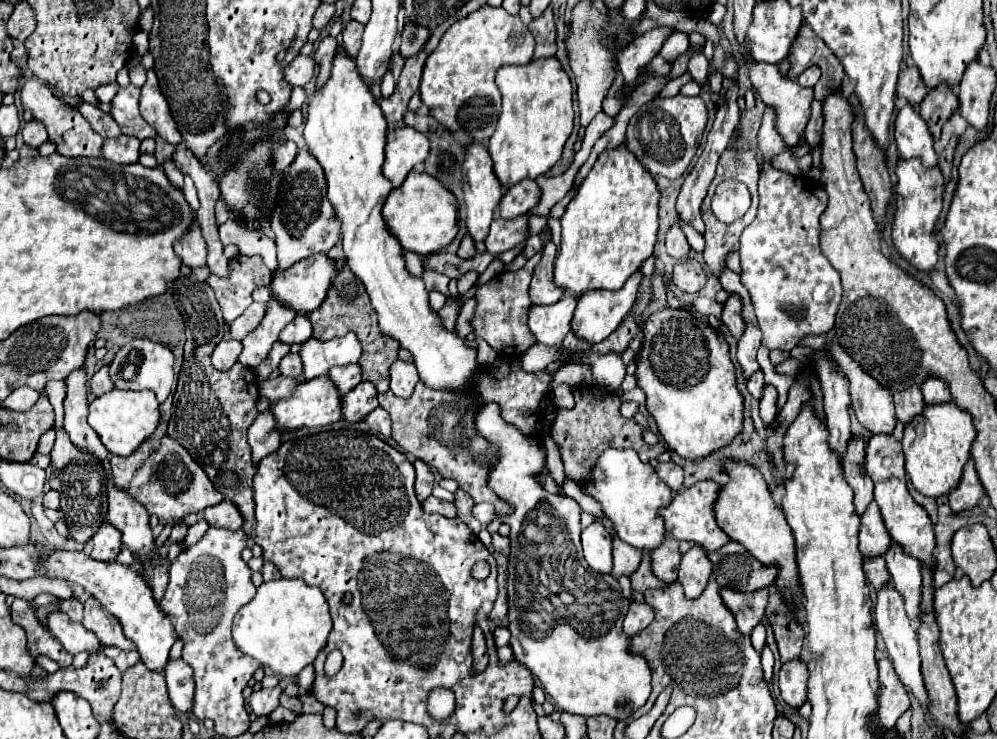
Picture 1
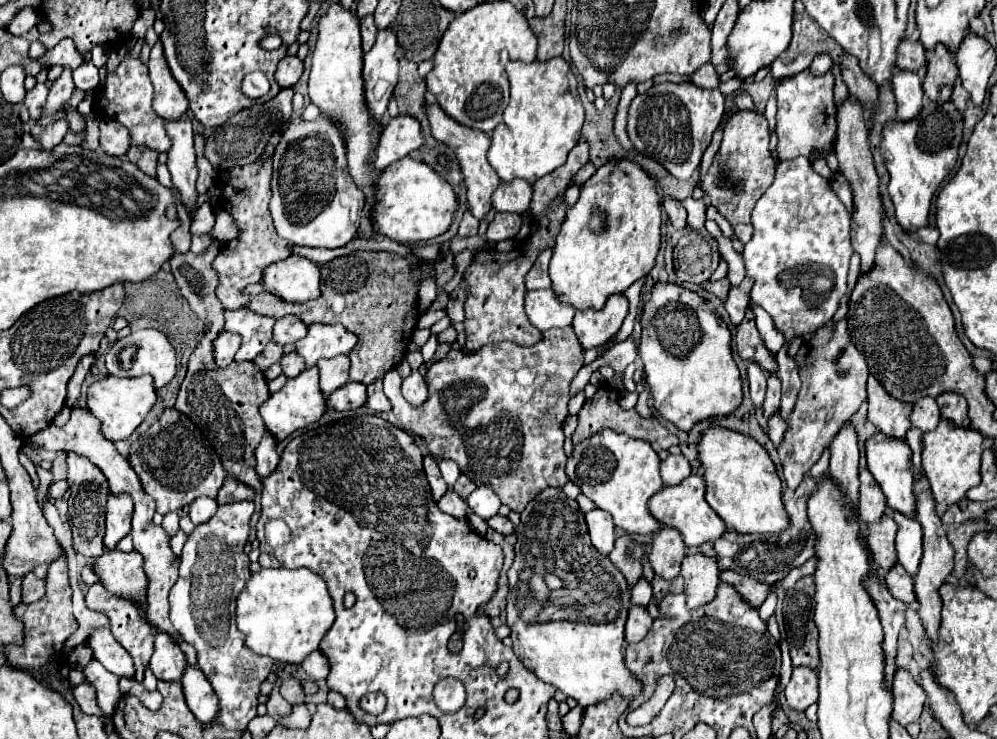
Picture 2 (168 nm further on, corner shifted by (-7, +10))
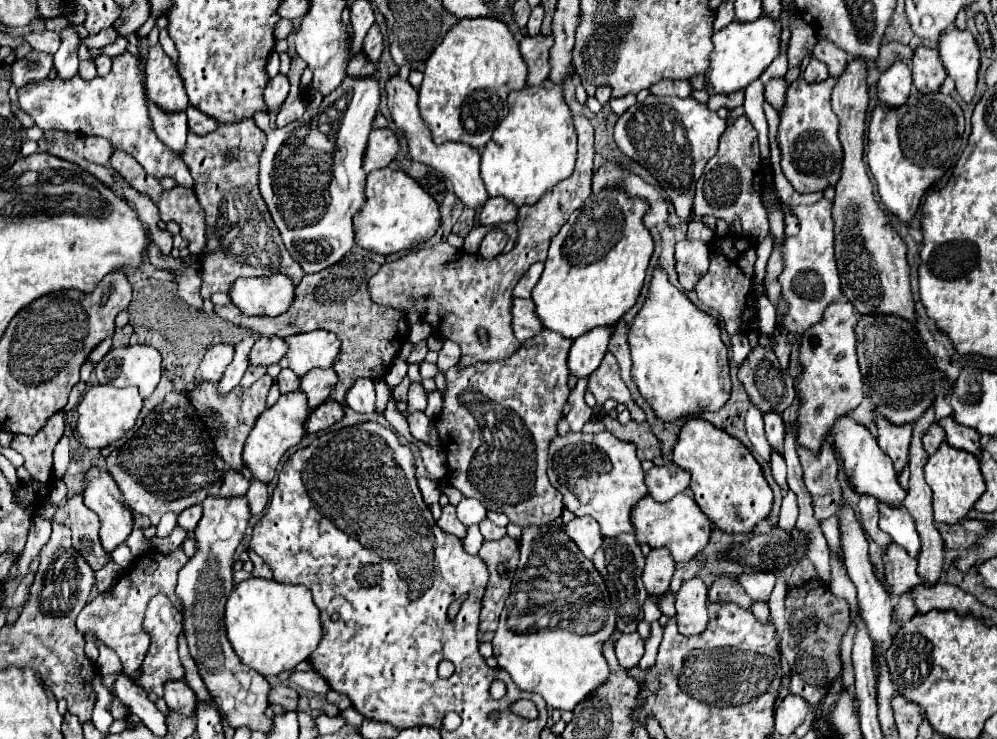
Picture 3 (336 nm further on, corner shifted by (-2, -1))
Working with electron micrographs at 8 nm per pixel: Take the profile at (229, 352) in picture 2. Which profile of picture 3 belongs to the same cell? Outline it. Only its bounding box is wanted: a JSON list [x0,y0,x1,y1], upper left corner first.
[198,344,234,382]

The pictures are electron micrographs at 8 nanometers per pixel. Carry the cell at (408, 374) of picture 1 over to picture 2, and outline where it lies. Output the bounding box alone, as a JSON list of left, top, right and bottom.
[403,371,427,405]

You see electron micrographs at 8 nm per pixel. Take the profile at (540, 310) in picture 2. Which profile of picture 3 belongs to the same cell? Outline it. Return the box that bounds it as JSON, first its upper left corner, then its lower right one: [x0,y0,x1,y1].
[512,298,542,342]

